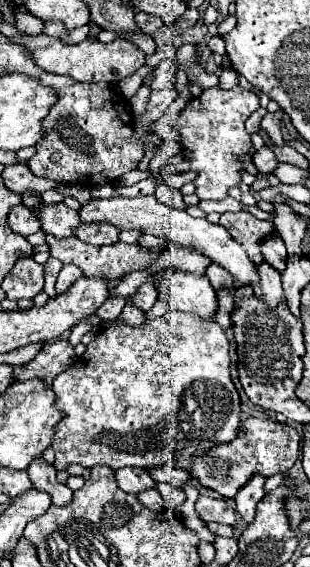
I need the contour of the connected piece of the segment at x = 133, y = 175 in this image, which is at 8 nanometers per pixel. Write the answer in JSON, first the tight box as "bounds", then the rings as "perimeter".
{"bounds":[118,169,150,186],"perimeter":[[[135,169],[123,174],[123,176],[119,178],[118,183],[121,186],[132,186],[133,184],[138,183],[139,181],[147,179],[149,177],[150,172],[148,171],[143,172],[140,171],[139,169]]]}

